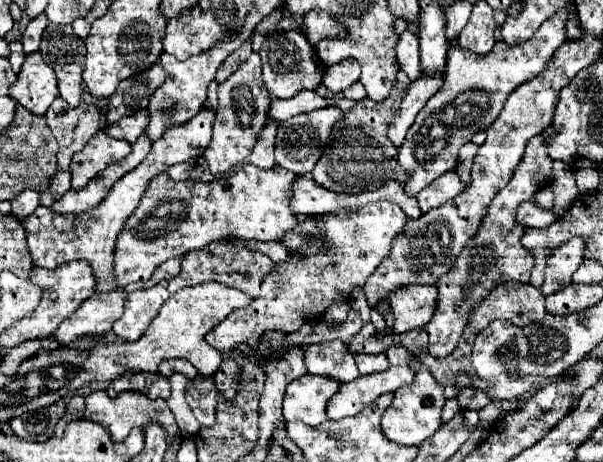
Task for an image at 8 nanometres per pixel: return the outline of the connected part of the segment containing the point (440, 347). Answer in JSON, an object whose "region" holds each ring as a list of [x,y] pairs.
{"region":[[[536,135],[528,143],[524,161],[520,161],[520,165],[516,167],[512,181],[492,199],[488,213],[480,223],[480,229],[476,231],[476,237],[468,241],[468,245],[462,249],[460,257],[456,259],[456,265],[436,283],[438,307],[432,321],[422,327],[430,337],[428,351],[432,357],[436,359],[448,357],[454,351],[454,347],[460,341],[460,335],[468,325],[472,311],[476,309],[476,303],[484,301],[494,287],[506,285],[510,281],[528,283],[532,269],[532,255],[520,245],[520,237],[524,235],[526,227],[516,225],[516,209],[522,201],[532,199],[536,191],[548,187],[550,183],[552,183],[552,159],[544,149],[544,137]]]}

